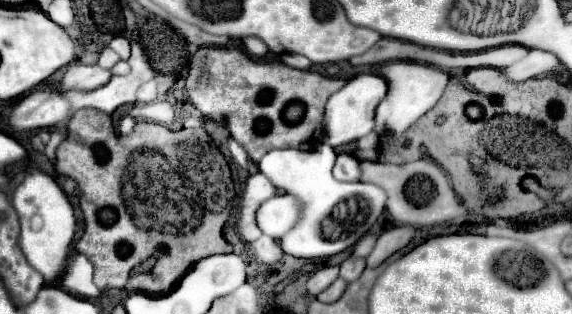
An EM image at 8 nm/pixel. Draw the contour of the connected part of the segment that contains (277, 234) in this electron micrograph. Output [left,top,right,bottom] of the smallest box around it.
[257,194,303,240]

